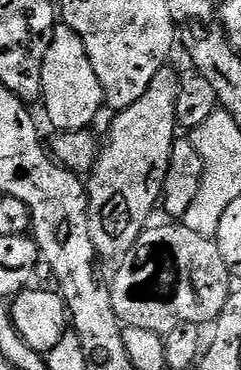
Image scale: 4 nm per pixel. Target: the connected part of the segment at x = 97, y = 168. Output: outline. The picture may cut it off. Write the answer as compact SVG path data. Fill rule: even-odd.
M166 67L159 71L159 75L155 75L155 79L151 79L151 87L147 87L147 91L143 91L143 99L135 99L135 103L131 103L131 107L120 110L116 114L117 117L113 121L113 126L109 129L109 138L104 138L103 144L100 146L97 154L97 161L93 164L93 172L88 174L87 188L89 191L89 226L91 227L91 239L95 243L98 254L102 258L114 257L114 259L120 258L124 253L129 250L134 243L139 239L139 235L144 233L147 226L150 224L149 216L153 213L153 208L158 208L161 199L161 188L165 182L165 176L167 175L167 167L171 163L171 151L173 150L174 141L179 137L179 126L177 124L177 112L175 111L175 103L177 102L177 96L179 95L179 77L175 72L171 71L172 68Z

